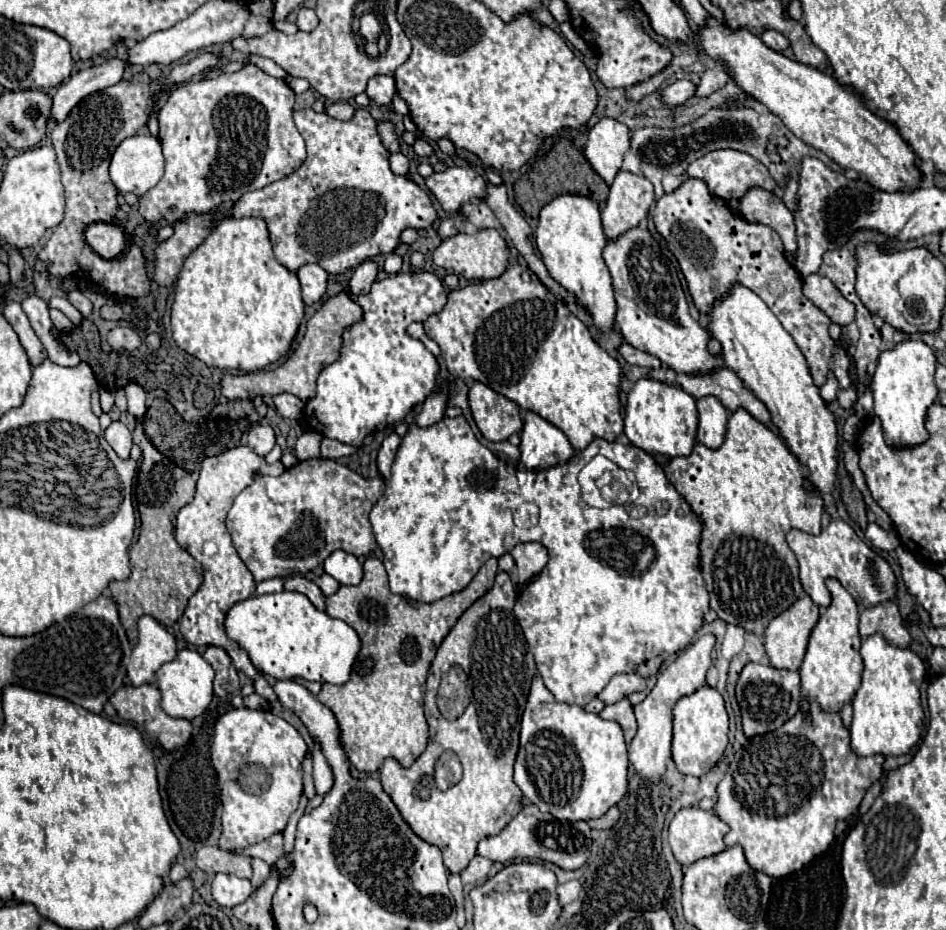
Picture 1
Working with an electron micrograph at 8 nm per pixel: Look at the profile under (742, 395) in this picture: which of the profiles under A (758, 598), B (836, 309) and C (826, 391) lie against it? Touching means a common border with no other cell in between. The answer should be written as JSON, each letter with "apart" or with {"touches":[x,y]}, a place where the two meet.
{"A":{"touches":[751,415]},"B":"apart","C":"apart"}

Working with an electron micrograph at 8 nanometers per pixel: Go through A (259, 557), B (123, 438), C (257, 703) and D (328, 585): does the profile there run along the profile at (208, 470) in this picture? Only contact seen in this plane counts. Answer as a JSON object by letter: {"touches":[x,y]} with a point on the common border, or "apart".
{"A":{"touches":[229,532]},"B":"apart","C":{"touches":[262,696]},"D":"apart"}

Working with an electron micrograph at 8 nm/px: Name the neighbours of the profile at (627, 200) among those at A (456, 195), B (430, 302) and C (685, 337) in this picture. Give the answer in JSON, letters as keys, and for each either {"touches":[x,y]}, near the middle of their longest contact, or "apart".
{"A":"apart","B":"apart","C":{"touches":[624,231]}}

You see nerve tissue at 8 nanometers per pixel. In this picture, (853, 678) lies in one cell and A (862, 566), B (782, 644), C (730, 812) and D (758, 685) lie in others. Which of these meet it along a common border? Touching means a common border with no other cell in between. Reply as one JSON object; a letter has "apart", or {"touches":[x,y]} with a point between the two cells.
{"A":{"touches":[843,587]},"B":{"touches":[808,639]},"C":{"touches":[821,707]},"D":{"touches":[800,690]}}

